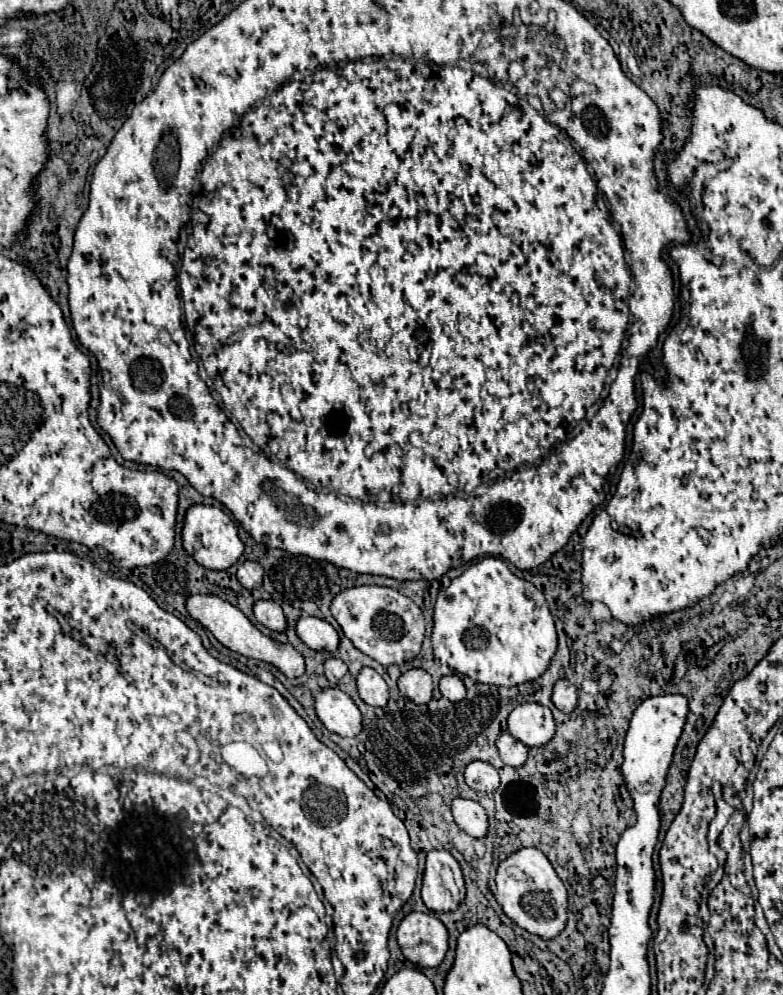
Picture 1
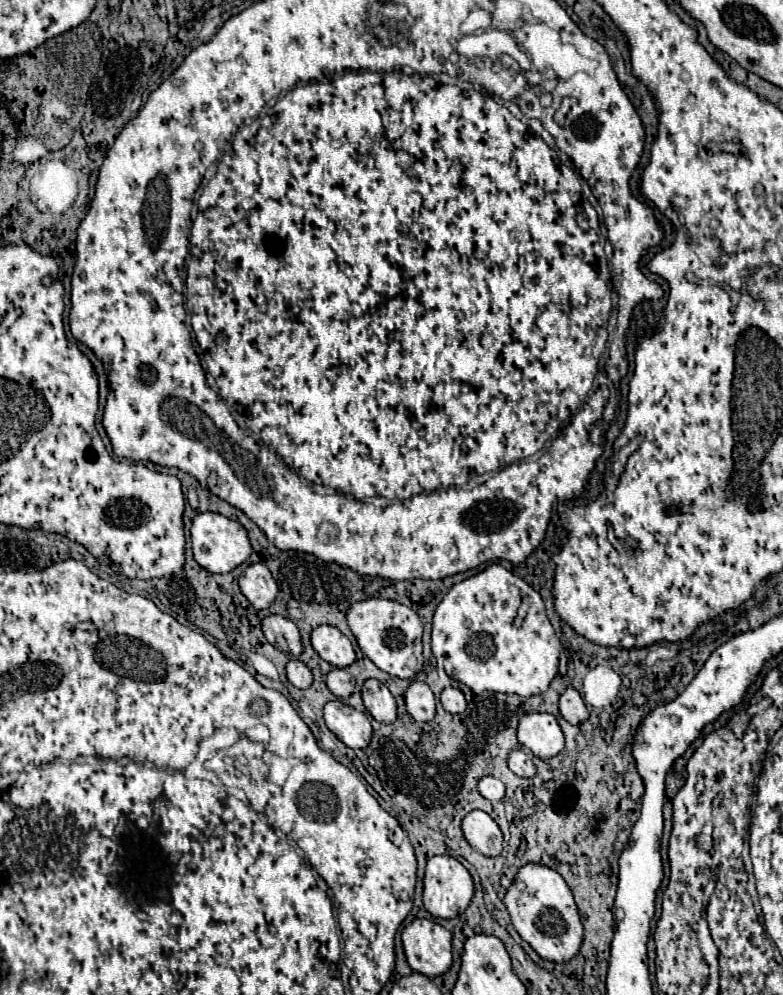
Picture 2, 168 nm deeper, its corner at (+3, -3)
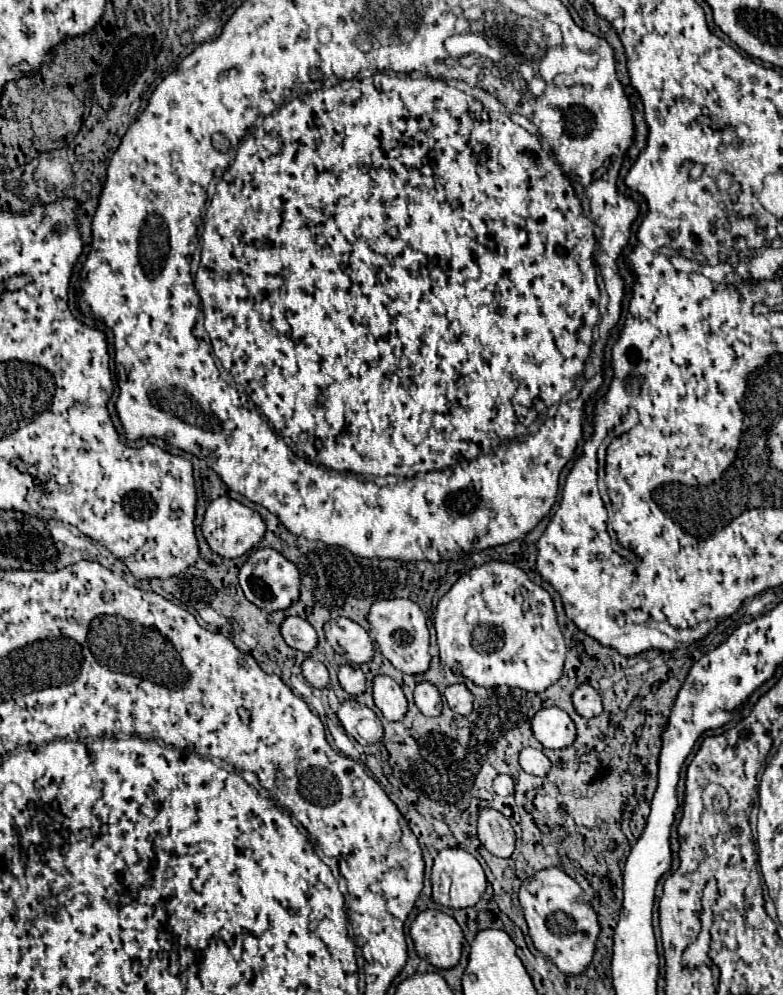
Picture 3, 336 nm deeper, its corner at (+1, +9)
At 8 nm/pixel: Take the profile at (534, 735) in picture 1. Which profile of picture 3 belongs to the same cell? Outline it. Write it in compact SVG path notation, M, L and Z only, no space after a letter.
M560 707L540 709L532 719L532 733L546 749L562 749L572 745L576 727Z

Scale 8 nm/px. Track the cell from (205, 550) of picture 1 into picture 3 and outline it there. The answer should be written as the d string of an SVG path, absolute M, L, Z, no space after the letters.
M230 497L214 499L206 507L206 513L204 513L204 519L202 519L202 535L208 543L208 547L224 559L242 557L244 553L248 553L264 537L264 531L266 531L266 527L262 523L262 517L254 509L234 501Z

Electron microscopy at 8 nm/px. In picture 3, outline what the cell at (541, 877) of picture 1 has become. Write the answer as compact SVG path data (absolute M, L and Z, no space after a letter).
M548 867L536 871L518 891L524 919L530 929L530 939L534 947L546 955L560 971L568 975L580 975L588 967L594 955L596 937L600 925L586 893L580 885L558 867Z

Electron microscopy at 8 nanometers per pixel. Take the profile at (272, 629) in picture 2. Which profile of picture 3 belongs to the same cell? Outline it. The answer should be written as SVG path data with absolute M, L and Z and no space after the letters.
M292 615L284 617L284 621L280 623L280 633L290 647L302 653L310 653L318 643L318 635L314 627L302 617L292 617Z

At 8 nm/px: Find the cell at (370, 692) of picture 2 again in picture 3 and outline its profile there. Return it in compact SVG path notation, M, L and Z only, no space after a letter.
M376 675L372 681L374 703L388 721L398 721L406 715L406 697L400 685L388 675Z

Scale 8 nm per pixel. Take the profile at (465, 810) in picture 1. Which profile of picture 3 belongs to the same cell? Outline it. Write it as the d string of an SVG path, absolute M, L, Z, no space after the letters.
M482 809L478 815L478 839L496 857L510 857L516 843L516 833L508 819L496 809Z

